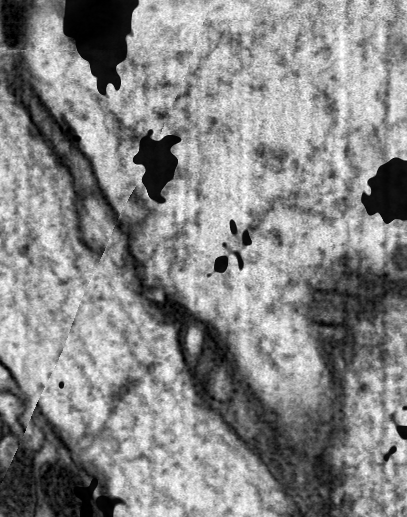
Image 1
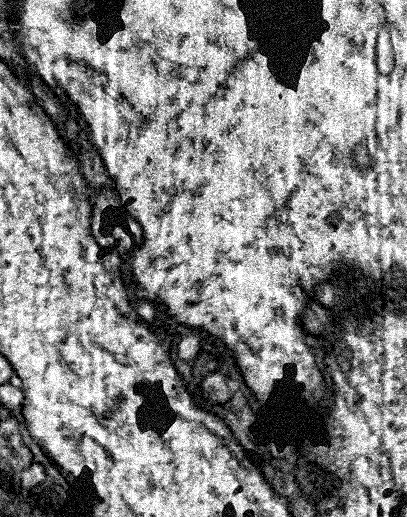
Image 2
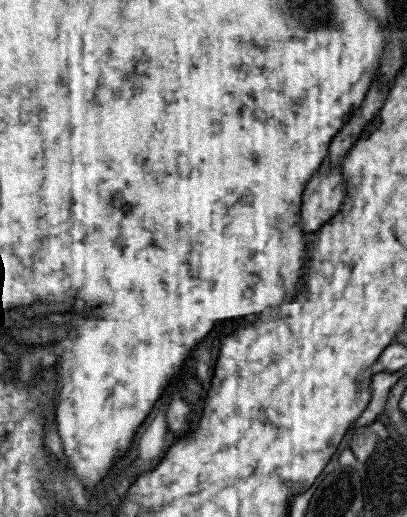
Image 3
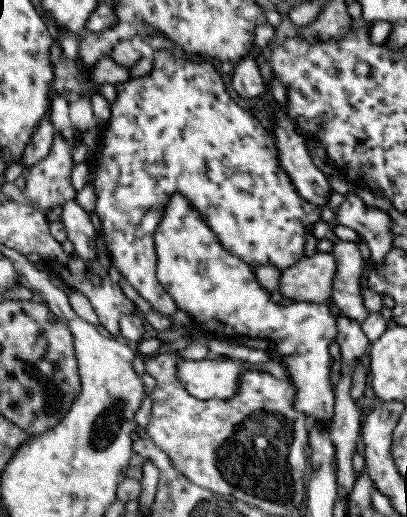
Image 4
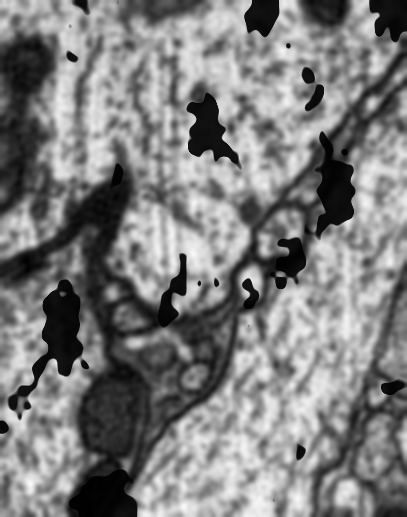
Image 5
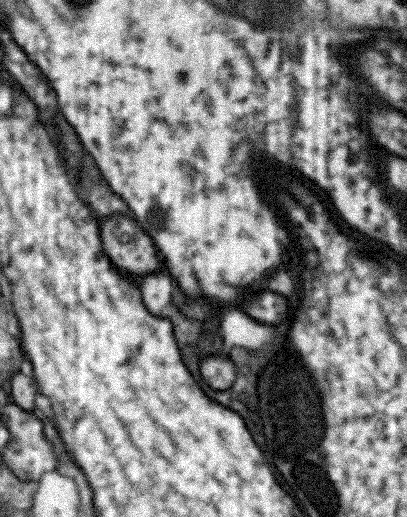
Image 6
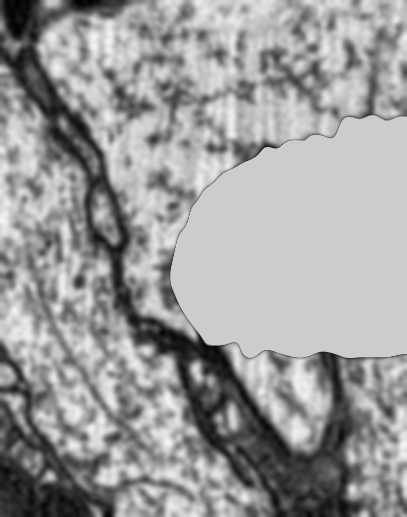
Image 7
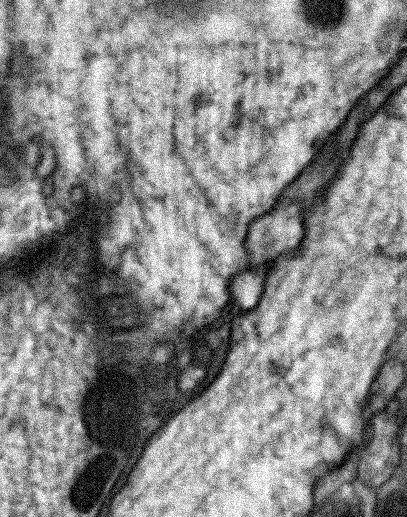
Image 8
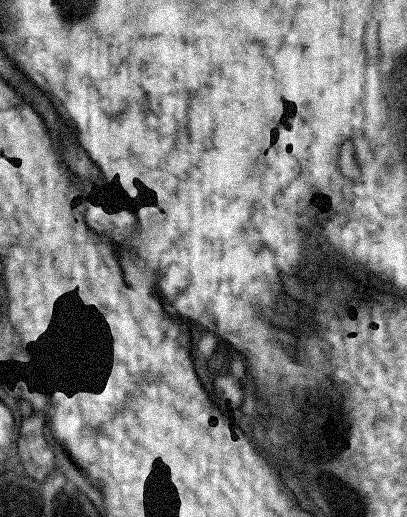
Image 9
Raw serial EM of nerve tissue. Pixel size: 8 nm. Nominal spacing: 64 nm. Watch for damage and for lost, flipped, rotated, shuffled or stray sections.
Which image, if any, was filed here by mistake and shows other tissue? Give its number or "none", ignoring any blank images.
4

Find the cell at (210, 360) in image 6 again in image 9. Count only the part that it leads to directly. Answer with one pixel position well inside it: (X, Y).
(231, 392)

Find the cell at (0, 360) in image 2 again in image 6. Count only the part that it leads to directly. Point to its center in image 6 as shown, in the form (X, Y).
(24, 388)

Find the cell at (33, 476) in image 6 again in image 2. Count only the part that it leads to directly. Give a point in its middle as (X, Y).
(11, 445)

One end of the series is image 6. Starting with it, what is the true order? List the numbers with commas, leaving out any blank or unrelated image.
6, 5, 8, 9, 2, 1, 7, 3

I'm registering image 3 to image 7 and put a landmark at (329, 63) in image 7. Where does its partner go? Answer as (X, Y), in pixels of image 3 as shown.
(83, 79)

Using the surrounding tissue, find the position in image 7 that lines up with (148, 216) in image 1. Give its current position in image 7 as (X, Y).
(136, 245)

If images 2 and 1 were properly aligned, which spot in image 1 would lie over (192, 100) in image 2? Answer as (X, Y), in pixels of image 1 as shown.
(194, 84)

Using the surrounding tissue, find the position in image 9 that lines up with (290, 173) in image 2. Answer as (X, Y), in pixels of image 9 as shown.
(282, 170)

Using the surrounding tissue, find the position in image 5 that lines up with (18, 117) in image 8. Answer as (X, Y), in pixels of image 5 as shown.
(18, 123)

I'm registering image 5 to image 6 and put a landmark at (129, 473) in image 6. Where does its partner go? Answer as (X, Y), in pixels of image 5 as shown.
(278, 476)

